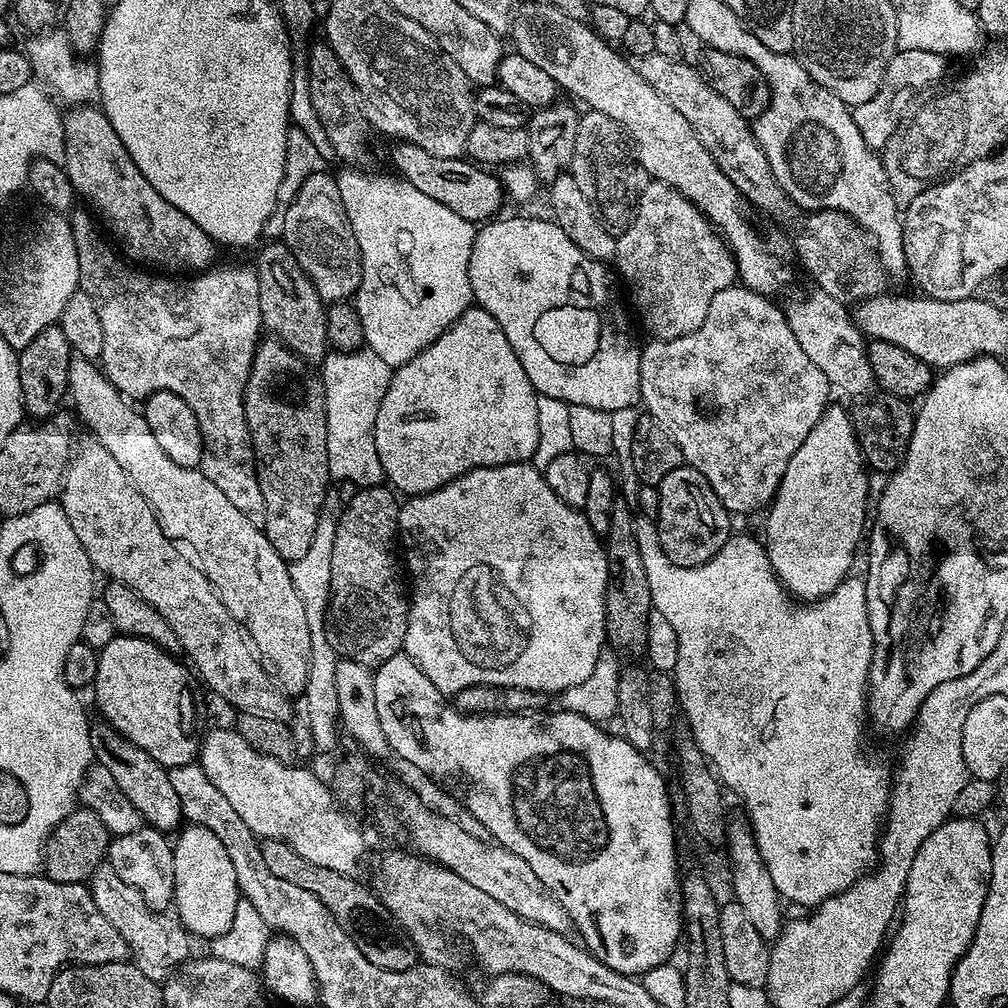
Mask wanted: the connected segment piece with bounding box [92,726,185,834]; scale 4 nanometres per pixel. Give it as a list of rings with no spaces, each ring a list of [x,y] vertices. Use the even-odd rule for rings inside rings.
[[[103,727],[100,728],[92,728],[92,751],[95,759],[102,766],[106,766],[110,774],[114,774],[114,782],[118,782],[122,794],[130,798],[130,803],[134,805],[134,810],[138,810],[141,821],[147,827],[157,828],[165,834],[171,833],[171,828],[179,829],[185,819],[184,807],[170,783],[168,769],[161,768],[157,760],[146,754],[146,750],[134,746],[122,736],[109,734]]]

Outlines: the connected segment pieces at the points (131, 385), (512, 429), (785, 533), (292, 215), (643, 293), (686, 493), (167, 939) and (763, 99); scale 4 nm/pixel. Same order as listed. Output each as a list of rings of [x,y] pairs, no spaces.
[[[80,211],[71,213],[70,223],[74,234],[74,250],[78,250],[80,288],[90,294],[90,298],[94,298],[94,306],[98,306],[98,318],[102,318],[102,354],[99,363],[104,375],[122,395],[136,402],[143,402],[156,392],[178,394],[178,398],[182,398],[182,402],[194,410],[194,418],[198,418],[204,443],[200,468],[206,478],[210,478],[210,482],[214,482],[214,486],[218,486],[218,490],[222,490],[222,494],[226,494],[230,503],[237,510],[242,510],[250,522],[263,525],[266,502],[262,502],[262,486],[258,486],[256,459],[244,413],[244,387],[252,369],[256,346],[262,339],[255,267],[217,263],[195,274],[185,275],[188,276],[185,280],[175,280],[172,277],[175,275],[145,270],[129,262],[119,251],[116,253],[108,245],[109,237],[104,237],[96,229],[92,221],[93,213]]]
[[[470,306],[433,344],[426,346],[417,356],[410,358],[410,362],[401,364],[393,371],[389,388],[386,390],[385,397],[382,398],[381,406],[378,407],[373,436],[387,483],[397,493],[408,492],[404,494],[409,497],[420,496],[424,492],[432,492],[436,488],[441,488],[448,481],[456,480],[462,474],[475,468],[493,468],[503,464],[531,461],[536,456],[536,447],[541,439],[538,430],[538,393],[536,387],[530,382],[530,378],[526,378],[526,370],[522,370],[522,362],[518,362],[518,354],[514,354],[514,346],[506,342],[506,334],[502,334],[502,326],[498,326],[498,322],[490,318],[485,308]]]
[[[835,404],[825,408],[822,418],[814,422],[814,430],[806,434],[806,442],[802,442],[802,446],[798,446],[798,451],[794,453],[794,458],[790,458],[790,466],[786,466],[786,474],[782,474],[780,489],[776,491],[767,509],[766,547],[772,573],[784,591],[800,602],[811,602],[829,596],[839,584],[848,579],[853,571],[852,559],[856,556],[856,547],[859,544],[861,547],[866,536],[864,519],[867,516],[869,519],[870,516],[869,473],[860,452],[858,428],[857,425],[852,425],[847,410],[842,405]]]
[[[327,171],[315,173],[298,184],[296,197],[292,205],[284,212],[283,243],[294,254],[298,266],[307,274],[314,290],[318,290],[320,299],[325,302],[348,302],[360,289],[362,278],[362,262],[360,247],[356,241],[356,231],[352,229],[350,218],[346,214],[346,206],[342,206],[342,194],[338,194],[335,175]]]
[[[652,180],[642,190],[642,198],[636,207],[636,216],[622,236],[616,237],[615,267],[620,267],[628,292],[636,303],[636,312],[644,323],[649,337],[657,340],[682,338],[702,326],[710,306],[717,303],[719,292],[737,283],[736,257],[732,249],[713,228],[711,221],[692,201],[687,200],[677,188],[671,188],[661,180]]]
[[[681,466],[662,478],[658,487],[660,497],[654,523],[662,550],[670,562],[683,568],[693,568],[714,558],[730,535],[730,514],[722,506],[718,494],[714,494],[710,482],[706,482],[698,470]]]
[[[106,862],[98,865],[92,874],[90,887],[94,906],[98,906],[98,910],[102,910],[102,915],[114,925],[114,930],[118,930],[122,938],[126,938],[131,959],[136,968],[142,970],[142,974],[146,974],[146,978],[163,982],[173,970],[189,959],[188,929],[175,915],[156,912],[150,906],[146,906],[146,902],[142,902],[142,894],[126,886],[126,882],[122,882],[122,878],[114,874],[114,866]]]
[[[687,26],[677,27],[675,32],[676,40],[680,43],[679,59],[690,65],[708,83],[710,90],[722,94],[722,98],[726,98],[726,102],[730,102],[730,106],[734,106],[738,111],[744,113],[745,119],[754,120],[767,110],[768,102],[772,99],[772,92],[769,91],[766,78],[758,70],[758,66],[754,66],[754,62],[750,62],[738,54],[730,54],[710,47]]]

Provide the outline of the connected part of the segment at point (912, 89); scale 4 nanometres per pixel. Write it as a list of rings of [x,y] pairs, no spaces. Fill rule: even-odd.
[[[906,48],[896,52],[886,68],[878,94],[870,102],[860,103],[853,107],[852,117],[867,145],[873,150],[884,148],[886,142],[893,136],[894,130],[900,127],[903,117],[907,115],[912,98],[943,78],[946,63],[948,63],[947,57],[935,55],[932,51]]]

